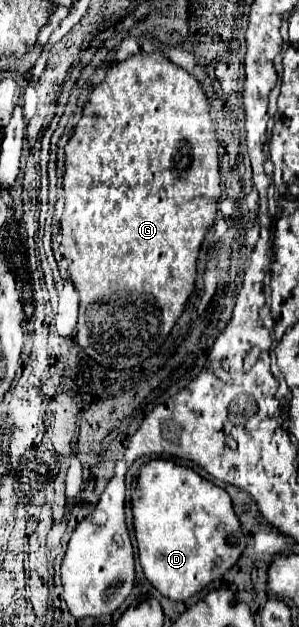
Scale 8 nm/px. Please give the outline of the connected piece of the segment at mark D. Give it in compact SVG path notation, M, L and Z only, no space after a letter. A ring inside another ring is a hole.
M156 458L140 466L136 488L132 490L134 532L138 542L138 558L146 580L170 600L188 600L206 584L220 578L236 564L246 548L246 538L232 510L230 496L216 484L204 480L188 466L178 466L172 460Z

